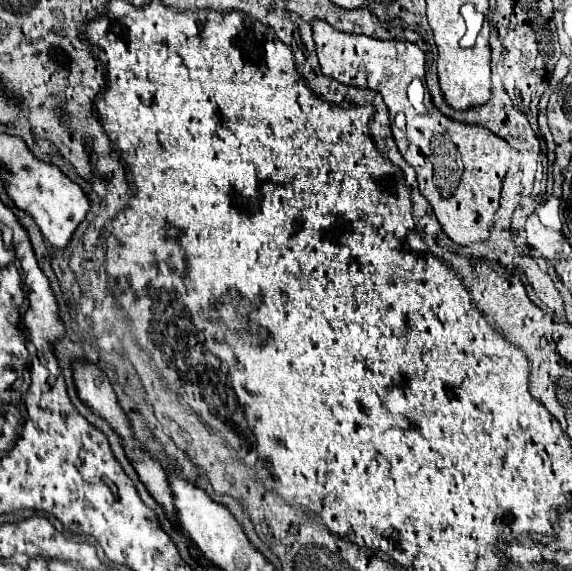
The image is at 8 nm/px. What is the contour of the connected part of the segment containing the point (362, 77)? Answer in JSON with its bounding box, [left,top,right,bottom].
[314,18,510,246]

